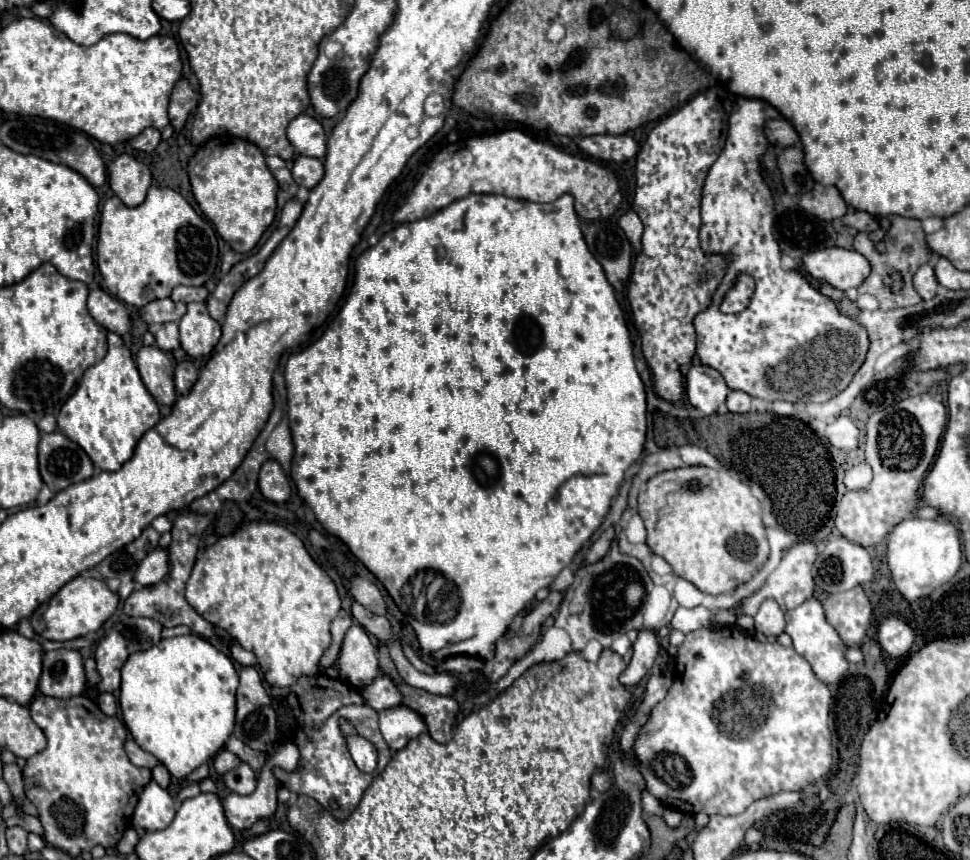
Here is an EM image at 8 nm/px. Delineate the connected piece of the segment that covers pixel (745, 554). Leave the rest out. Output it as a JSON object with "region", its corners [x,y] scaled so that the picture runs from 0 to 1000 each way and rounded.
{"region":[[[709,542],[699,547],[687,547],[668,558],[666,570],[658,577],[658,593],[666,609],[666,633],[678,647],[682,647],[695,663],[695,667],[711,674],[720,686],[740,693],[757,688],[759,681],[769,679],[779,663],[792,651],[794,637],[786,609],[786,588],[775,577],[773,567],[757,558],[746,547],[728,542]]]}

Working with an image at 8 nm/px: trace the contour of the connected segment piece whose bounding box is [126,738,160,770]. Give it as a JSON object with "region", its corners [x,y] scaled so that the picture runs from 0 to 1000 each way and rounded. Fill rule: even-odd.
{"region":[[[136,858],[130,860],[130,877],[132,877],[134,886],[140,888],[140,891],[148,891],[148,893],[155,893],[155,895],[157,895],[159,891],[165,888],[165,884],[161,884],[157,877],[148,874]]]}

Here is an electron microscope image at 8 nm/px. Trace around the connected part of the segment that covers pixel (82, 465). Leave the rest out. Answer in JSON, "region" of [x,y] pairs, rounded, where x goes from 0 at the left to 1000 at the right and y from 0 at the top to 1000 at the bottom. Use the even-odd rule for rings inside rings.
{"region":[[[60,500],[43,505],[39,540],[45,563],[56,574],[97,551],[97,540],[93,537],[91,528]]]}

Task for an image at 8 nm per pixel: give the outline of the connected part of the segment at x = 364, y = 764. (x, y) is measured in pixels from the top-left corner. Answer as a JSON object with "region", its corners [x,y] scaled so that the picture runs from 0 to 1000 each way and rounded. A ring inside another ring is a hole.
{"region":[[[367,851],[357,858],[359,858],[359,870],[361,870],[361,877],[367,891],[373,898],[386,898],[388,895],[388,870],[377,858],[369,856]]]}

